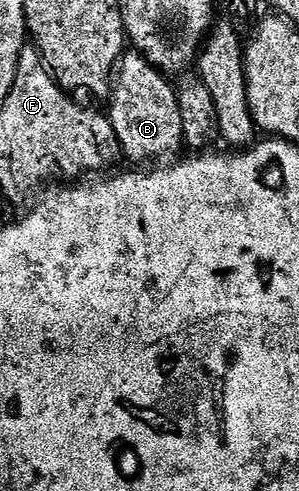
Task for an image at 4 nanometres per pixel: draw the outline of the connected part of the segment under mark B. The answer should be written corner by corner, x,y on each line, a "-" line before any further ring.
136,52
123,53
114,67
112,89
108,94
108,117
117,149
134,162
142,162
145,158
166,158
183,149
178,96
175,87
170,87
165,81
169,82
162,71

